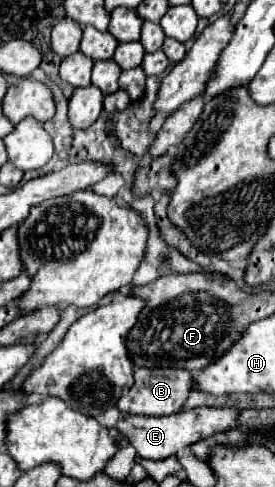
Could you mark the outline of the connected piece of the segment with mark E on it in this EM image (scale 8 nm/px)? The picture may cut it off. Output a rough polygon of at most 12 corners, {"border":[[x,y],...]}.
{"border":[[235,408],[125,416],[115,430],[147,460],[163,460],[231,428]]}

